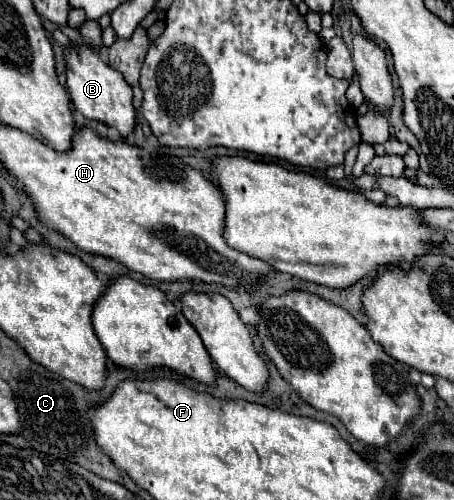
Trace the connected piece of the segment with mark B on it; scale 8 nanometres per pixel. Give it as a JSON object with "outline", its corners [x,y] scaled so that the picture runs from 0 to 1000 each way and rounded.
{"outline":[[[198,92],[150,96],[145,124],[150,124],[150,184],[163,204],[163,216],[194,240],[216,240],[229,244],[233,252],[256,256],[264,276],[282,276],[282,268],[295,264],[300,252],[300,224],[291,208],[286,168],[278,168],[264,144],[229,128]]]}

